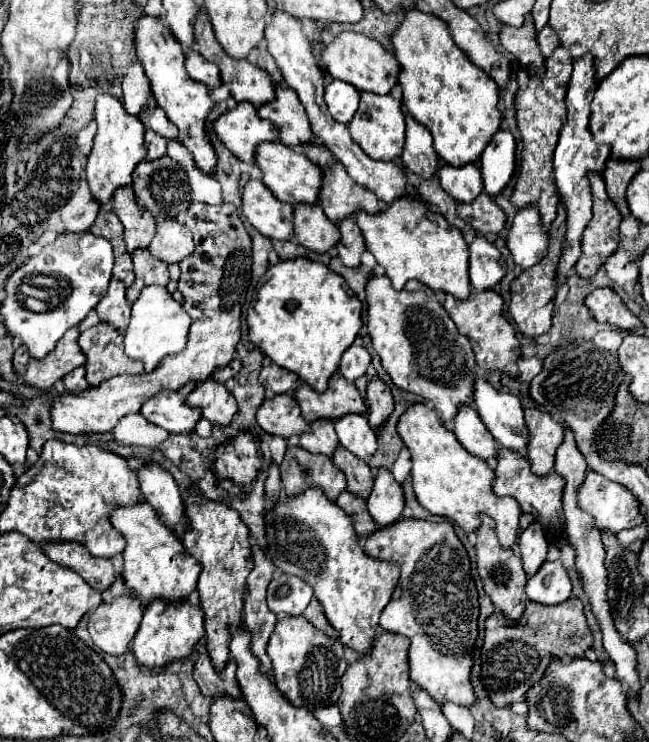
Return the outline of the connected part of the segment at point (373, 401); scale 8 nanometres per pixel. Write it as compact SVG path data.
M374 378L368 384L366 400L368 400L368 406L370 406L368 422L370 422L370 426L374 430L380 430L386 424L388 416L392 414L392 410L394 410L392 392L390 392L390 388L380 378Z

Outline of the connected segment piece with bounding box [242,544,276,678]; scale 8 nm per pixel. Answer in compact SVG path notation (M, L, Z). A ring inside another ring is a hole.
M252 544L252 560L254 570L246 580L242 622L244 628L248 628L248 632L252 634L252 652L260 658L262 672L266 672L272 678L272 664L266 654L266 644L274 630L276 614L272 614L266 606L266 586L272 580L276 566L258 544Z

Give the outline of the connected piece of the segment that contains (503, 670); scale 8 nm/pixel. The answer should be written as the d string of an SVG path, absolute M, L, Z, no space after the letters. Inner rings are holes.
M570 598L560 606L526 604L526 624L510 622L500 612L486 620L486 638L482 646L484 656L484 688L490 694L494 706L510 706L524 702L526 692L538 684L548 664L558 658L584 658L584 652L592 648L592 630L584 616L584 604L578 598Z

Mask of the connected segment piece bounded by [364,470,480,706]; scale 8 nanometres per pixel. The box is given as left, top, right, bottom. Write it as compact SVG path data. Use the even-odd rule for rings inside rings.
M378 470L374 490L368 498L368 512L380 530L364 540L364 552L372 558L390 560L400 566L398 590L394 590L390 604L384 608L380 626L386 632L410 638L410 680L418 688L432 694L438 704L454 702L472 706L476 694L470 682L474 664L470 652L478 638L480 604L470 574L468 554L450 522L400 520L402 508L402 486L394 480L390 470Z

